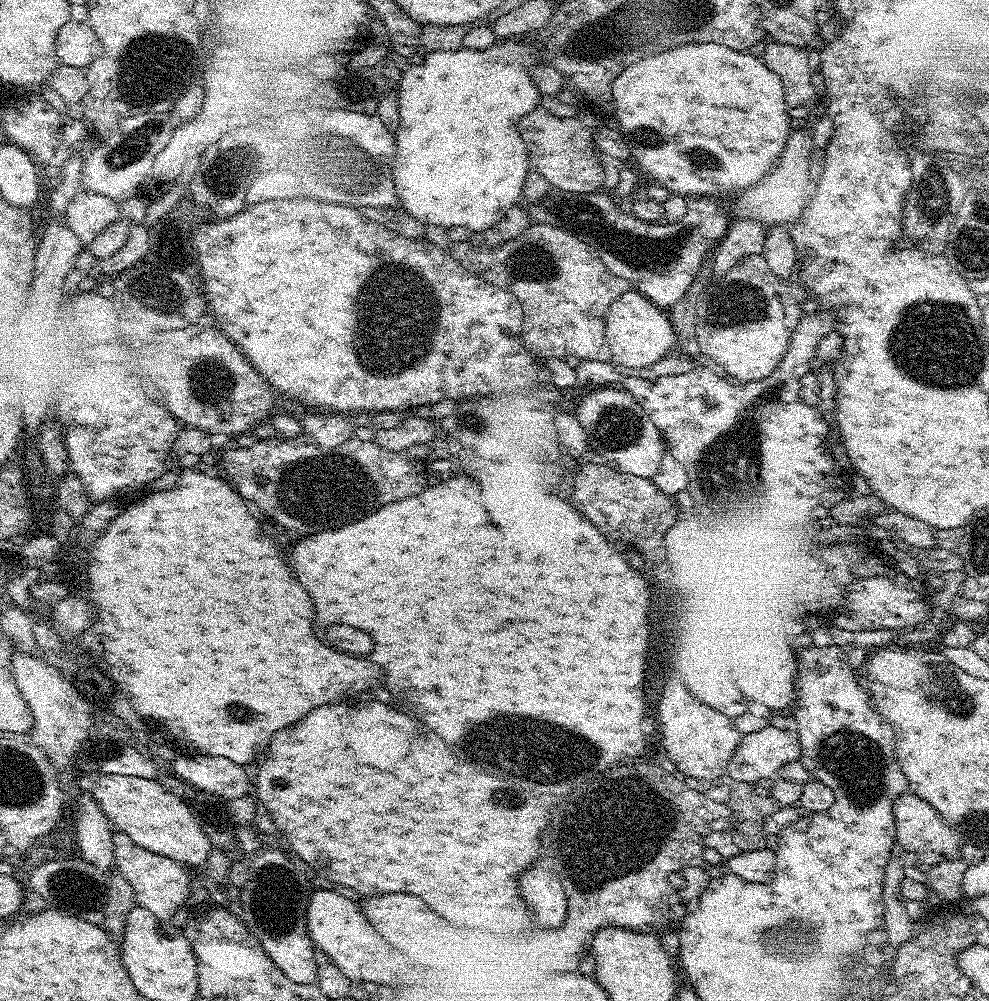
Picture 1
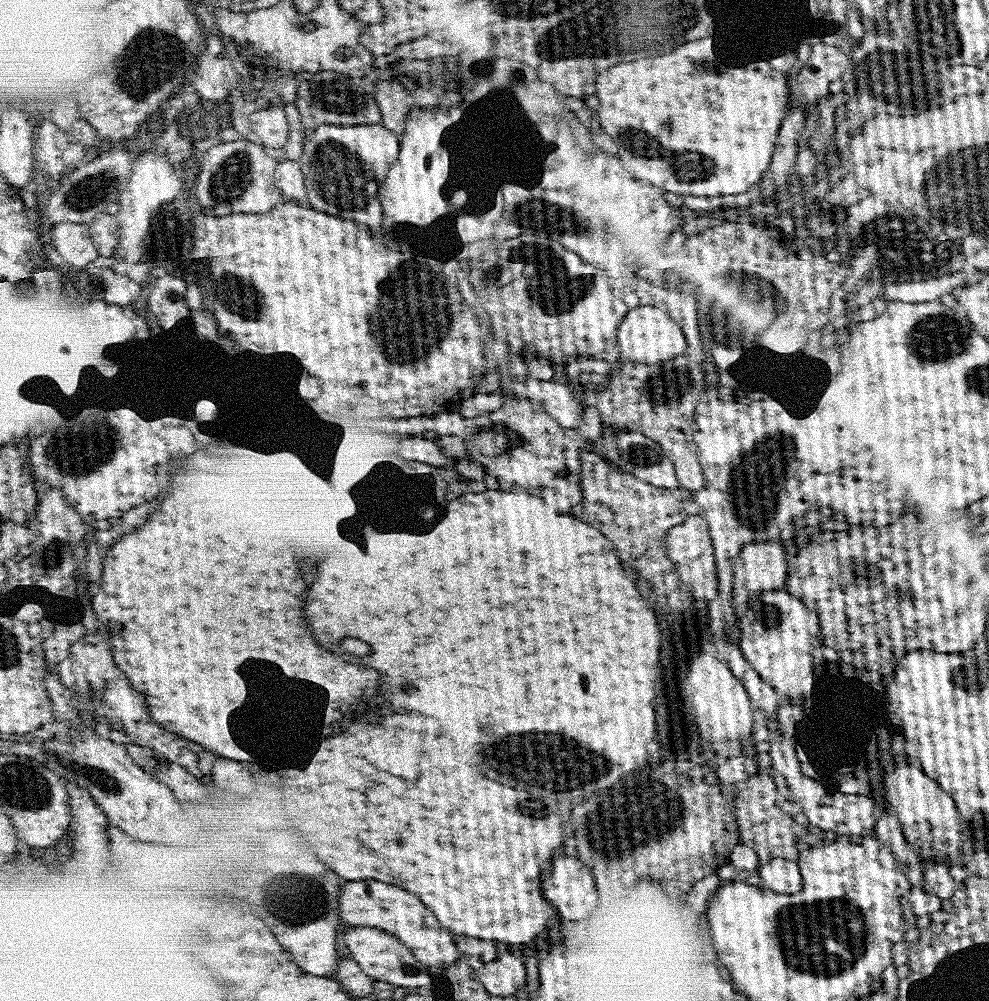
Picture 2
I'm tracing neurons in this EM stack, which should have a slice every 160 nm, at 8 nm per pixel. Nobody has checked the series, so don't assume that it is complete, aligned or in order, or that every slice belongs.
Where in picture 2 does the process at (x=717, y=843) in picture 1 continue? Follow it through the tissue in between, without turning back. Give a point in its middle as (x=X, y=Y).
(x=756, y=801)

